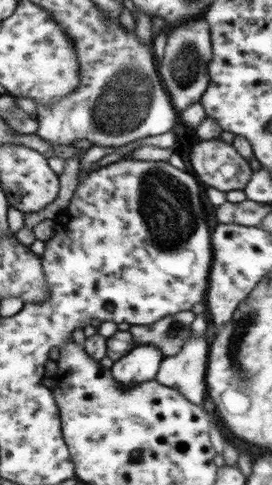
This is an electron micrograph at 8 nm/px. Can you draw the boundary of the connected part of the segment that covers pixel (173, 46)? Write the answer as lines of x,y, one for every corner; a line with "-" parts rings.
204,16
196,17
196,21
189,21
186,25
179,25
174,28
167,36
167,42
164,50
164,56
160,60
160,74
163,75
164,82
171,94
172,102
176,106
176,110
186,110
188,106
194,102
201,101
203,94
208,88
208,63
212,59
212,38
210,36
209,25

